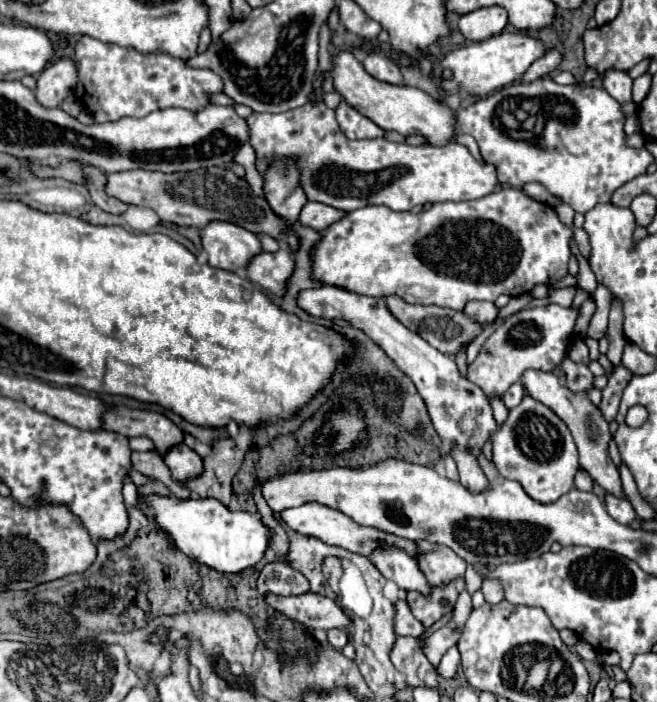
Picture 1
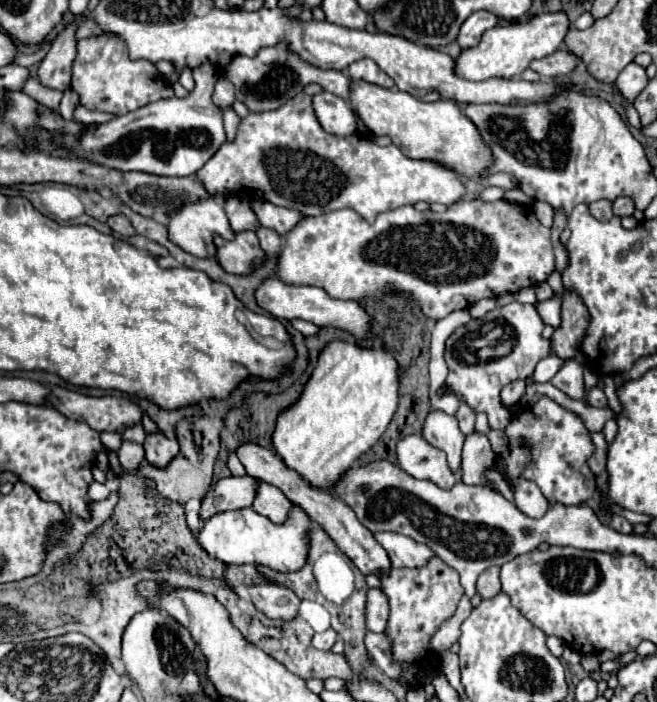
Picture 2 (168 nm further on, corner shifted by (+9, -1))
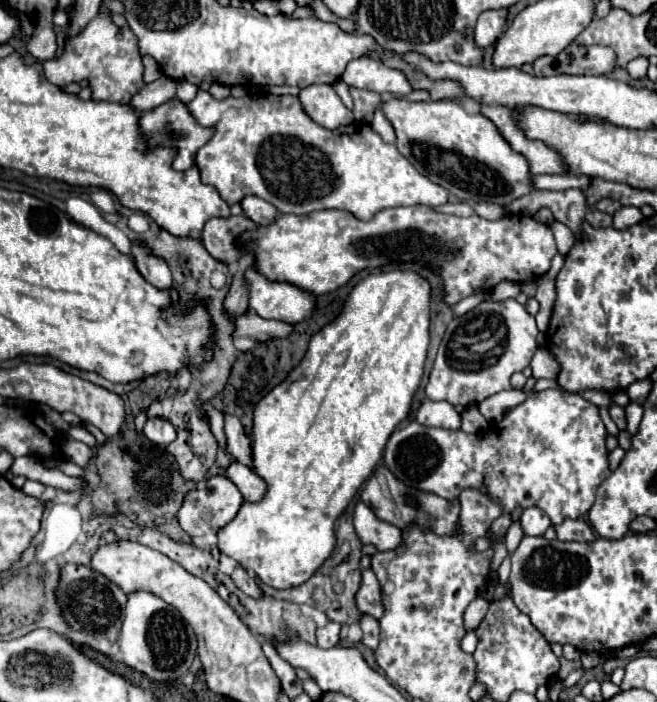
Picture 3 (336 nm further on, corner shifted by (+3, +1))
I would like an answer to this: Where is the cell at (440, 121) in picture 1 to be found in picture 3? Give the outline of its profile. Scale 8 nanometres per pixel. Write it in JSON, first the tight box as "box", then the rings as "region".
{"box":[383,98,533,206],"region":[[[389,98],[383,102],[383,114],[395,128],[399,152],[431,182],[443,186],[449,194],[463,202],[491,202],[497,206],[509,206],[513,200],[529,194],[533,190],[529,162],[523,154],[515,152],[509,142],[501,136],[497,126],[483,114],[467,114],[459,102],[439,100],[439,102],[409,102]]]}

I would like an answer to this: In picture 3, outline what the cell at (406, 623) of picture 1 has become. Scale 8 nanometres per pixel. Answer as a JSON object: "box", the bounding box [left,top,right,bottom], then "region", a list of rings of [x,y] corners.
{"box":[355,570,381,618],"region":[[[363,570],[361,588],[355,594],[355,604],[361,614],[371,614],[375,618],[381,618],[381,588],[377,584],[377,576],[373,576],[371,570]]]}

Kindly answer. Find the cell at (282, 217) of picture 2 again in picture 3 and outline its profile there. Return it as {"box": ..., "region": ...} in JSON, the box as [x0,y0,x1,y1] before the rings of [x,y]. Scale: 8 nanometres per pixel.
{"box":[241,196,279,226],"region":[[[245,196],[241,200],[241,208],[247,218],[251,218],[255,224],[261,224],[261,226],[271,224],[279,216],[277,208],[273,208],[273,204],[269,204],[259,196]]]}

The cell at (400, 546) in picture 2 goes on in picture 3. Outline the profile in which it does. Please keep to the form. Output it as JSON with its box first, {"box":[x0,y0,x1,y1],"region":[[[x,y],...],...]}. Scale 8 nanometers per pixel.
{"box":[353,502,401,550],"region":[[[357,502],[353,510],[353,524],[359,540],[363,544],[373,544],[377,550],[393,550],[397,544],[401,544],[401,530],[389,522],[379,520],[363,502]]]}

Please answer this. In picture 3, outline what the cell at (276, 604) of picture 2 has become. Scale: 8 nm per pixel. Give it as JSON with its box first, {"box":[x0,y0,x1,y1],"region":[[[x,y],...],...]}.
{"box":[231,566,261,596],"region":[[[237,566],[233,572],[231,572],[231,580],[235,582],[235,586],[245,592],[247,596],[261,596],[261,590],[257,588],[257,582],[253,576],[249,576],[241,566]]]}

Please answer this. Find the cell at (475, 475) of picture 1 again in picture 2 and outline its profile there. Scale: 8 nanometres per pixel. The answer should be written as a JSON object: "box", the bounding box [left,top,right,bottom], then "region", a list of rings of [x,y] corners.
{"box":[423,410,465,472],"region":[[[431,410],[423,426],[423,438],[431,446],[447,454],[447,462],[453,472],[461,470],[461,450],[463,450],[465,436],[457,426],[455,416],[447,416],[441,410]]]}

